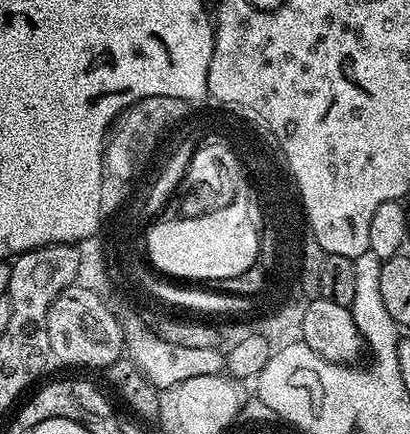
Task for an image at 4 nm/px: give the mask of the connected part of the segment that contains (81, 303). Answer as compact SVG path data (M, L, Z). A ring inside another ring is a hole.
M81 285L68 286L52 302L48 309L47 336L56 361L79 368L104 370L124 353L124 327L97 293Z

